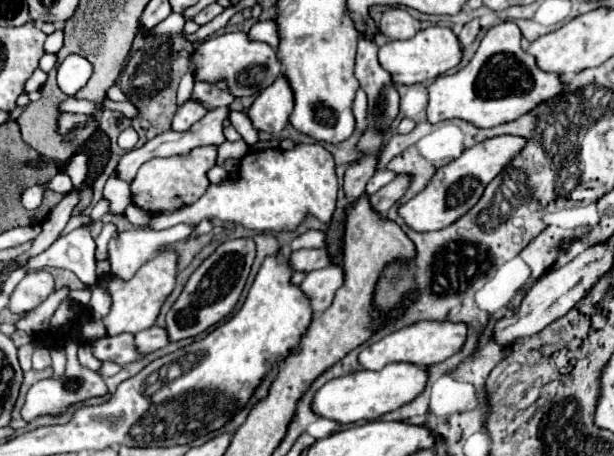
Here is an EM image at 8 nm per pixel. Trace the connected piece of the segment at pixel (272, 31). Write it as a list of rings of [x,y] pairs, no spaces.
[[[275,19],[257,21],[257,23],[251,27],[249,37],[255,39],[255,41],[265,41],[265,43],[269,43],[271,47],[277,47],[277,45],[279,45],[279,25],[277,25]]]

